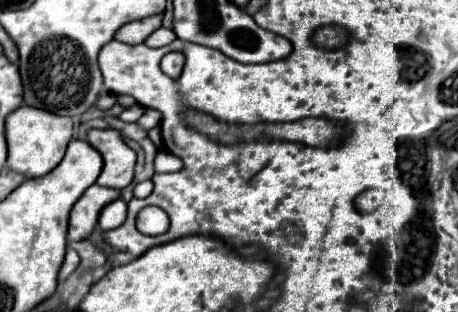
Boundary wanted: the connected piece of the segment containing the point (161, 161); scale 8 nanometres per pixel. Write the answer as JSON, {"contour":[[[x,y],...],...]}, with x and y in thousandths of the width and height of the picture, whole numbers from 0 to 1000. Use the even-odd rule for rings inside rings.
{"contour":[[[349,484],[336,513],[336,542],[347,554],[378,554],[391,548],[395,535],[400,535],[395,510],[371,487]]]}

